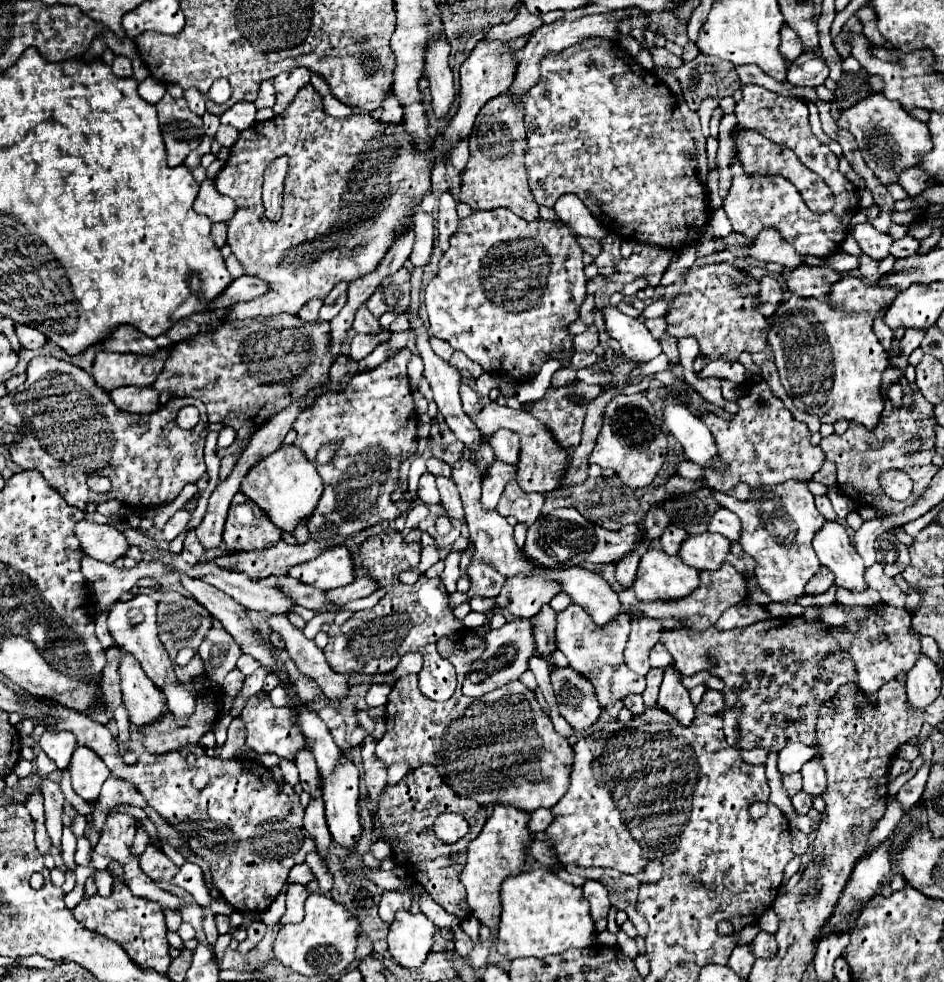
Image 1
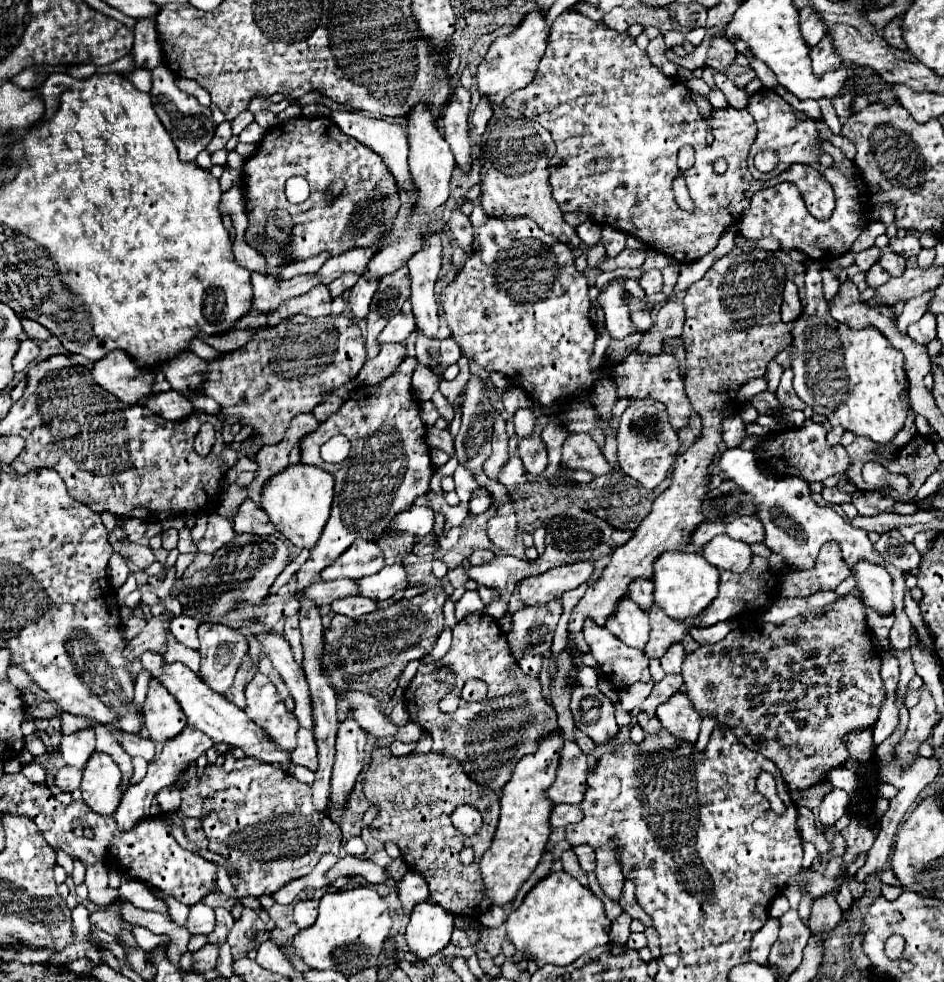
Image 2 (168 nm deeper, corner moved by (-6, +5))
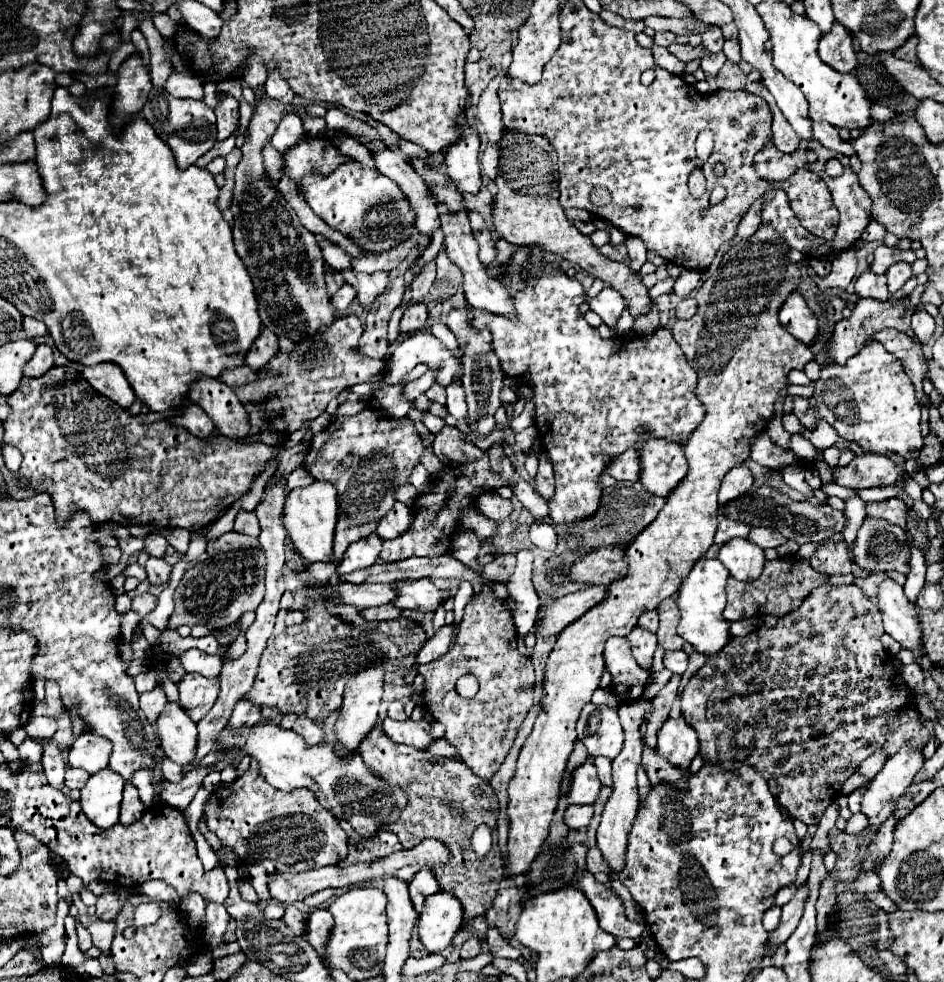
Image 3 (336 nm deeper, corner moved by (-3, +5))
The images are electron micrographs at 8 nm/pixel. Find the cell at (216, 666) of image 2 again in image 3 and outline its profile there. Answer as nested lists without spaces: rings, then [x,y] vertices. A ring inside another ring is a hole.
[[[188,673],[178,685],[178,691],[180,691],[178,703],[188,713],[188,717],[196,723],[216,703],[218,689],[220,689],[220,683],[216,679],[206,679],[198,673]]]

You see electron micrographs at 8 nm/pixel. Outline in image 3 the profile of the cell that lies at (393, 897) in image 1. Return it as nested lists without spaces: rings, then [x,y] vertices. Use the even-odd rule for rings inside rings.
[[[426,867],[420,873],[416,873],[416,877],[410,881],[410,897],[412,897],[414,909],[420,913],[426,897],[438,893],[438,889],[440,889],[440,885],[436,881],[436,875],[432,873],[432,867]]]

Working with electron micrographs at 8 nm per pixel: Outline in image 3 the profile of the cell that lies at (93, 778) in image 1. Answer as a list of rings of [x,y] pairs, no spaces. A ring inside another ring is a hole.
[[[102,769],[92,775],[86,787],[80,791],[80,805],[84,815],[100,829],[110,829],[118,823],[124,779],[112,769]]]

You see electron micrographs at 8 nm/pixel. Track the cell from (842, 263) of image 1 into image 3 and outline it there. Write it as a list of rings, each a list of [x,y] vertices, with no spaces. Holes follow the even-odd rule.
[[[882,245],[874,253],[874,265],[870,269],[876,275],[882,275],[882,273],[886,273],[890,269],[890,265],[900,263],[900,261],[912,265],[916,261],[916,253],[914,251],[902,251],[902,249],[890,249],[890,247]]]

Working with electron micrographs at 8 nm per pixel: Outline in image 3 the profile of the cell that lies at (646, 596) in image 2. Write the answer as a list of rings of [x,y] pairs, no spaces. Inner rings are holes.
[[[648,611],[648,613],[644,613],[644,615],[640,617],[638,625],[640,625],[642,629],[646,629],[646,631],[656,633],[656,629],[658,629],[658,613],[656,613],[656,611]]]

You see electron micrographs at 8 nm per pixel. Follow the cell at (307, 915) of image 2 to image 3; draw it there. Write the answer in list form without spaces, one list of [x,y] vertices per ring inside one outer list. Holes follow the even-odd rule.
[[[316,909],[308,919],[306,941],[318,953],[324,953],[324,945],[328,943],[328,933],[332,933],[332,915],[328,913],[328,909]]]

